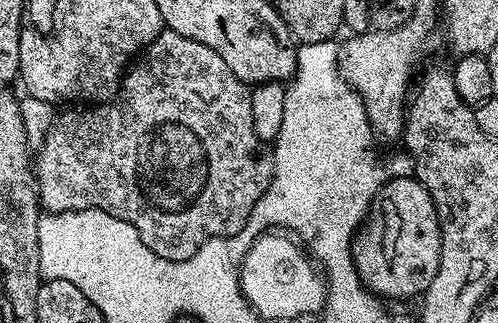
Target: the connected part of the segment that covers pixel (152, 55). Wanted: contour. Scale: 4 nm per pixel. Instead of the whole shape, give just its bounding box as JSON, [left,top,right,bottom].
[35,30,273,260]

